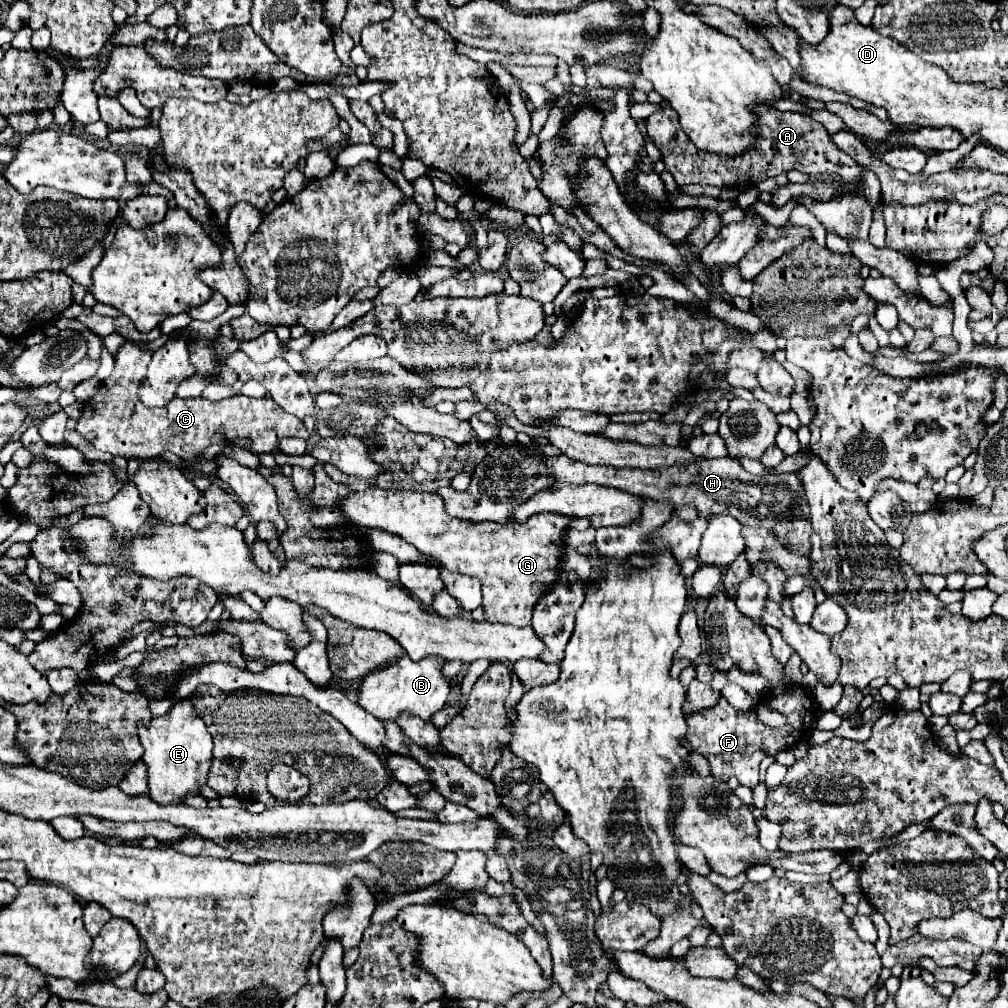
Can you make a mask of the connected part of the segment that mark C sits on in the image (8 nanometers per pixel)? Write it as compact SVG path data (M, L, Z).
M126 341L118 355L112 375L102 383L100 391L84 403L76 431L100 451L108 451L120 457L156 459L162 451L172 451L184 461L198 463L200 453L210 445L228 445L238 439L250 439L250 453L272 453L278 449L280 439L297 437L307 440L310 436L300 419L280 409L270 397L248 397L232 395L224 401L212 403L208 399L180 399L174 397L166 407L150 409L144 407L138 397L138 379L146 375L152 353Z

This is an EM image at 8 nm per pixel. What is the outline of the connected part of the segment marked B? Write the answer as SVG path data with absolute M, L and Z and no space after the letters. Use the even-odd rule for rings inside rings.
M400 657L398 663L366 675L360 689L358 689L358 705L370 711L380 721L396 721L402 711L408 711L424 721L430 721L436 711L440 711L450 693L448 679L442 675L440 657L426 657L422 661L412 661L408 657Z

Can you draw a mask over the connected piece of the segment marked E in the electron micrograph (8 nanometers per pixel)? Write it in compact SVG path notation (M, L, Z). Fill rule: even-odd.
M190 701L176 703L164 717L154 717L150 727L138 727L144 747L142 761L148 767L150 799L156 803L182 803L186 795L200 795L200 785L208 781L212 765L212 735L196 715Z

